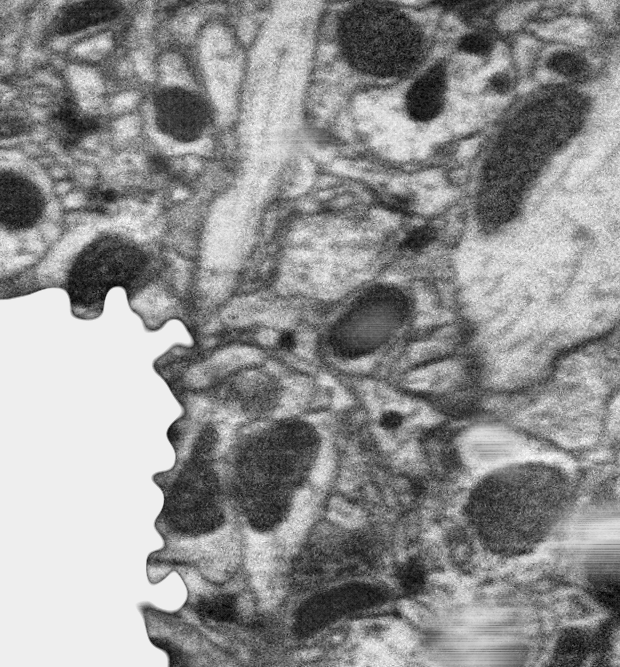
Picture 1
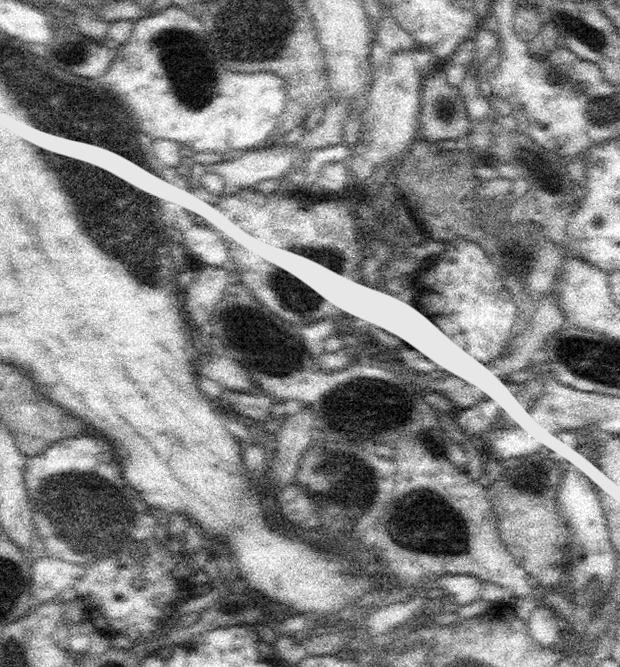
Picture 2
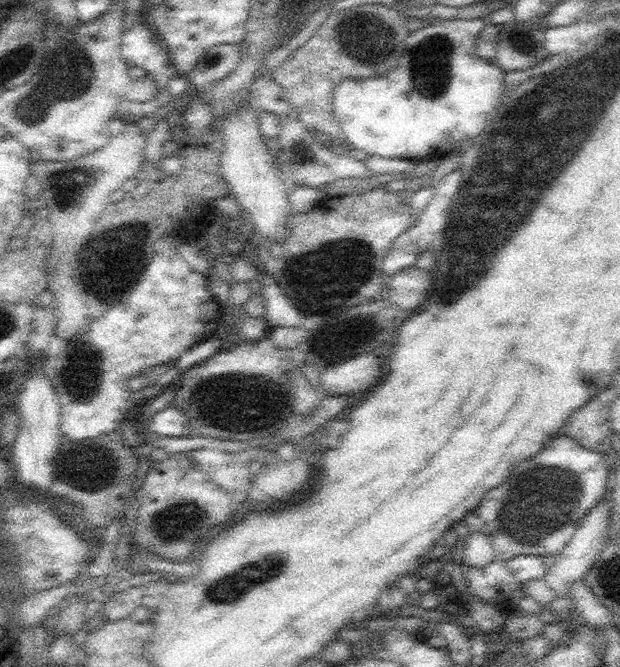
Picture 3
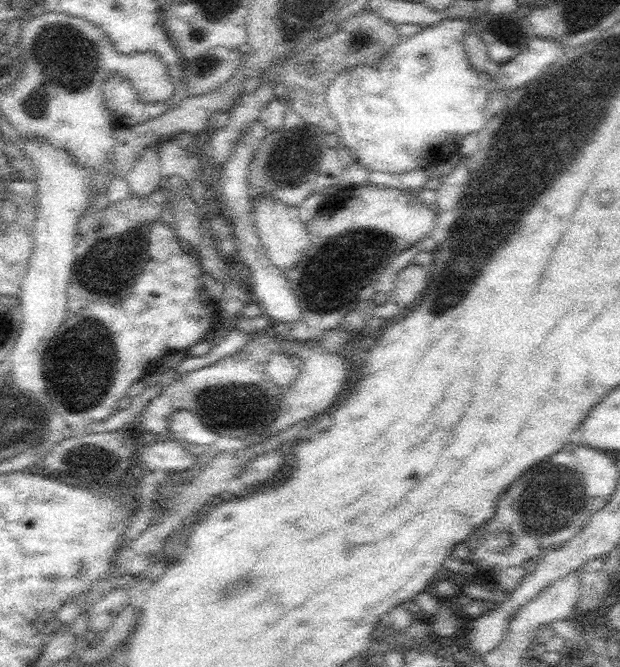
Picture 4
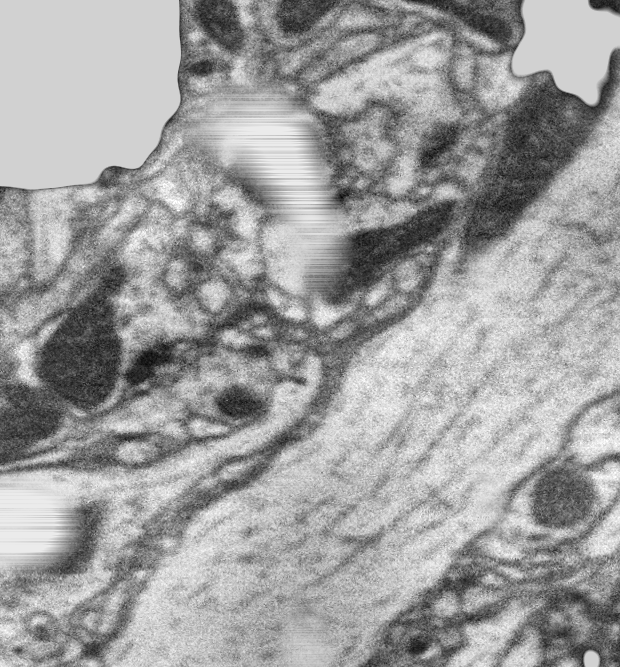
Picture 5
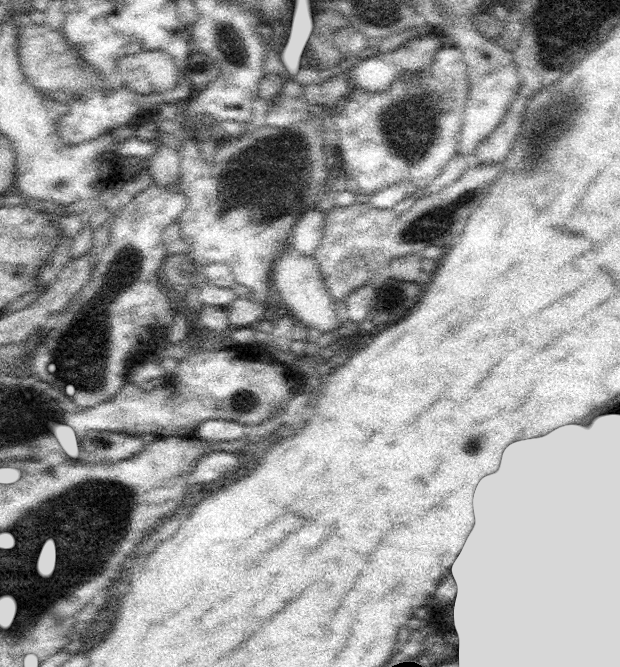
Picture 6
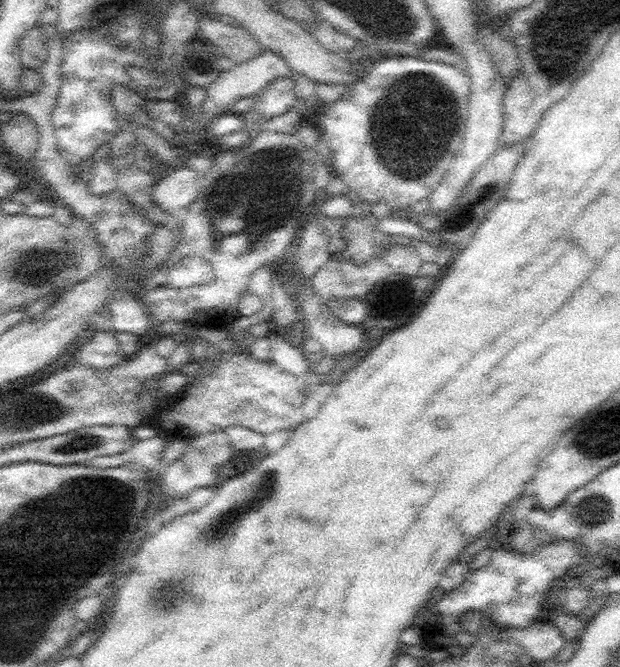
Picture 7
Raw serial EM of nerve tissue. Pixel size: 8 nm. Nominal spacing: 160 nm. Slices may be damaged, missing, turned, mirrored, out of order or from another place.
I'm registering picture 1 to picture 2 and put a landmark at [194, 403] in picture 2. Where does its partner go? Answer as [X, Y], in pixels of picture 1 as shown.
[419, 393]

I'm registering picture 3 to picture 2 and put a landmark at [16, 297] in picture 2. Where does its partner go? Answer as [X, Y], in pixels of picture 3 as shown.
[595, 285]

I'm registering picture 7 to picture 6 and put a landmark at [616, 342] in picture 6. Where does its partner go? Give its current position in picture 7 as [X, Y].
[616, 342]

